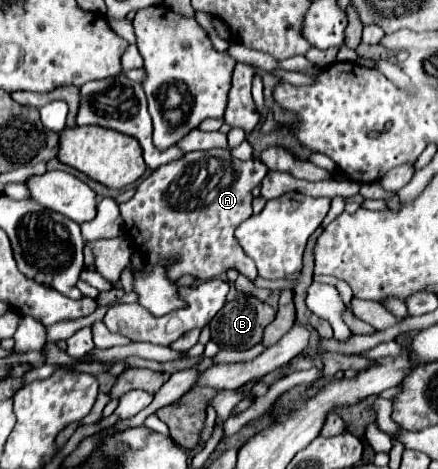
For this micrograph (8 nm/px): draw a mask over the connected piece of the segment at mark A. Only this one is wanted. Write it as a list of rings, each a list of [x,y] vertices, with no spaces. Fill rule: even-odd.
[[[229,148],[187,152],[179,160],[159,166],[145,180],[145,192],[137,192],[137,196],[121,203],[119,210],[127,234],[147,258],[147,264],[173,260],[167,264],[167,278],[177,280],[183,274],[193,274],[199,280],[209,280],[235,268],[255,280],[255,262],[235,242],[235,230],[253,214],[251,192],[263,178],[263,162],[257,158],[239,160]]]

